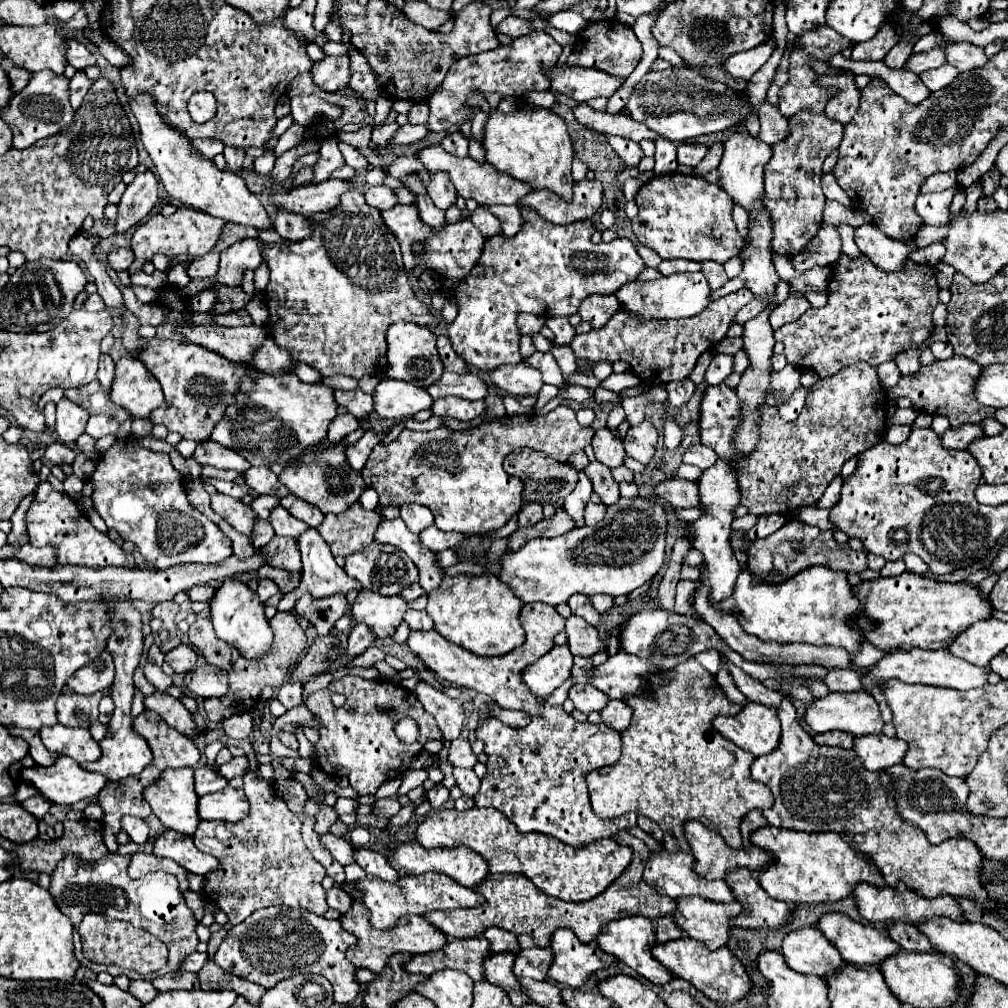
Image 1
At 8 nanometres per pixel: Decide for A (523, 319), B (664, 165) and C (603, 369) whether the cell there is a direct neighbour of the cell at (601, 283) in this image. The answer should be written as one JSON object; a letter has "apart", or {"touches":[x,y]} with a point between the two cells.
{"A":{"touches":[528,312]},"B":"apart","C":"apart"}

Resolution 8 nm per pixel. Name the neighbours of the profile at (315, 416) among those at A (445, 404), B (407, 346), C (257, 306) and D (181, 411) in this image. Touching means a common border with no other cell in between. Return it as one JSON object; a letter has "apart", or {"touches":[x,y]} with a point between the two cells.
{"A":"apart","B":"apart","C":"apart","D":{"touches":[227,408]}}

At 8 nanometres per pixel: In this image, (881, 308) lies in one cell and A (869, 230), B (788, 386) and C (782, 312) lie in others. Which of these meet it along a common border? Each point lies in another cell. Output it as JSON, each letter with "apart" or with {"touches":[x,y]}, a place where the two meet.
{"A":{"touches":[882,269]},"B":{"touches":[795,366]},"C":{"touches":[793,320]}}

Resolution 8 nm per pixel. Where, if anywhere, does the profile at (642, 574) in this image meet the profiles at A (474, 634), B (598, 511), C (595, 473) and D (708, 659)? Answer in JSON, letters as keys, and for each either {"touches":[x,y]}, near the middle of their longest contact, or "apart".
{"A":{"touches":[510,589]},"B":{"touches":[599,520]},"C":{"touches":[613,502]},"D":"apart"}

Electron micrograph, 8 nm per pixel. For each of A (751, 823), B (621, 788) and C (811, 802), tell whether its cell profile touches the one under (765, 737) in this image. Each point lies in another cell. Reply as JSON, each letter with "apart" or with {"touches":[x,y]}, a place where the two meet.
{"A":"apart","B":{"touches":[727,738]},"C":{"touches":[777,718]}}

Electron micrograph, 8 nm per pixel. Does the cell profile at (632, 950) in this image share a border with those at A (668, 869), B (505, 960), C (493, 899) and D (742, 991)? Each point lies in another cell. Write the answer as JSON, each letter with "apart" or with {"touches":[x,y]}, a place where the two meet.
{"A":"apart","B":"apart","C":{"touches":[621,918]},"D":{"touches":[660,961]}}

